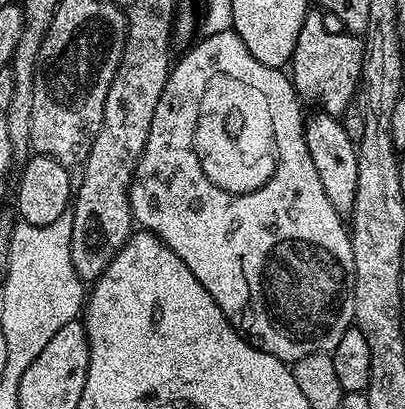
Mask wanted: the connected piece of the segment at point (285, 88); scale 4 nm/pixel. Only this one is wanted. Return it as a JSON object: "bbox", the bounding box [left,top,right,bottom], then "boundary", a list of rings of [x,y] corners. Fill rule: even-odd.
{"bbox":[128,29,354,365],"boundary":[[[231,29],[222,33],[213,35],[204,35],[200,40],[181,57],[180,60],[171,64],[168,80],[162,89],[162,97],[158,97],[158,109],[154,109],[154,121],[150,121],[150,137],[146,137],[146,149],[142,149],[142,157],[136,166],[136,172],[132,178],[132,184],[128,190],[130,205],[132,206],[133,220],[143,230],[151,231],[153,235],[164,242],[182,261],[186,261],[186,269],[202,281],[202,289],[218,301],[218,305],[224,310],[224,316],[228,318],[234,330],[240,332],[248,342],[254,344],[258,349],[278,357],[284,363],[289,365],[297,363],[302,357],[310,357],[310,353],[322,353],[323,351],[331,353],[342,341],[342,337],[348,331],[348,328],[354,323],[354,249],[352,248],[352,237],[345,220],[330,205],[330,200],[326,197],[326,189],[322,189],[322,180],[318,178],[318,173],[314,169],[314,161],[310,158],[310,149],[306,147],[306,137],[304,136],[304,120],[306,111],[302,106],[300,94],[296,92],[296,87],[291,81],[289,72],[278,67],[267,67],[262,65],[246,49],[242,42],[242,37]],[[216,75],[229,75],[237,78],[239,81],[246,82],[247,85],[254,85],[260,89],[265,98],[266,104],[269,105],[271,120],[274,125],[274,136],[277,137],[277,168],[274,169],[273,175],[257,191],[248,192],[245,195],[235,195],[227,192],[226,189],[214,185],[210,178],[206,177],[202,165],[199,164],[198,153],[195,152],[194,137],[195,125],[199,119],[199,103],[202,101],[204,87]]]}

